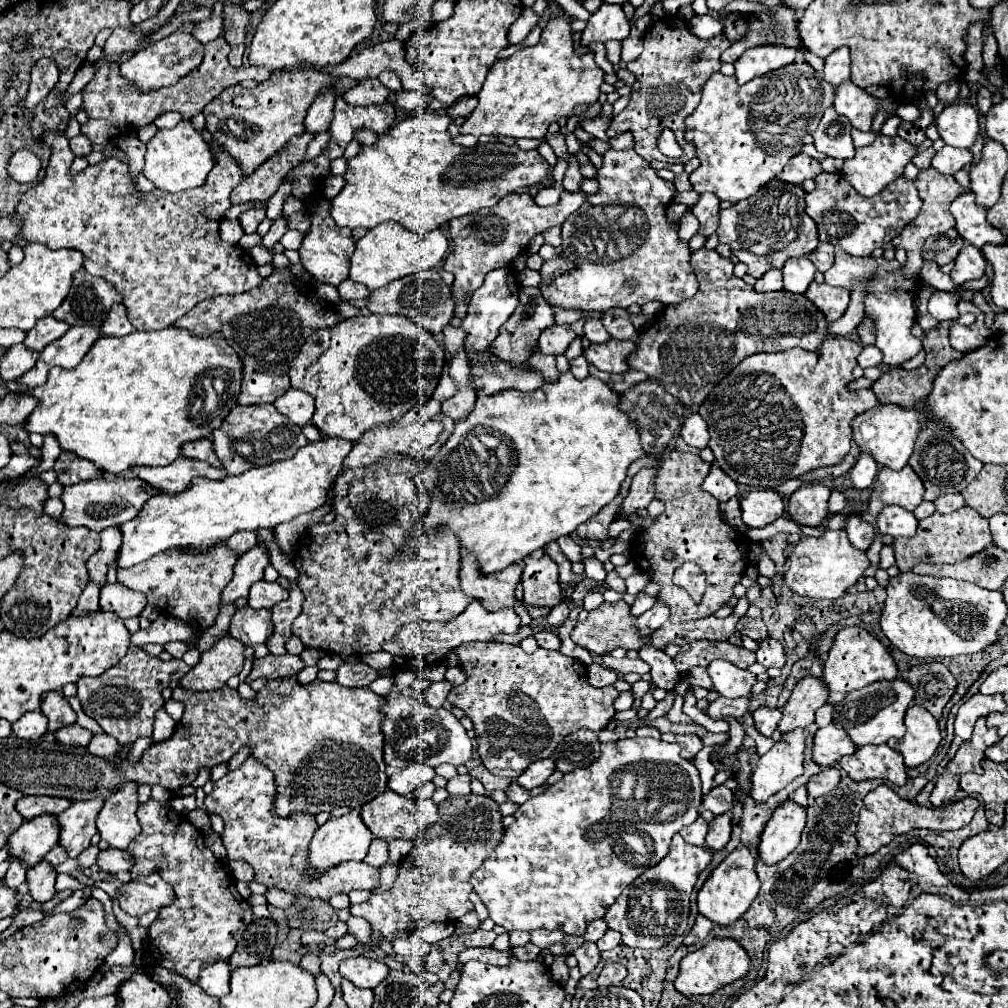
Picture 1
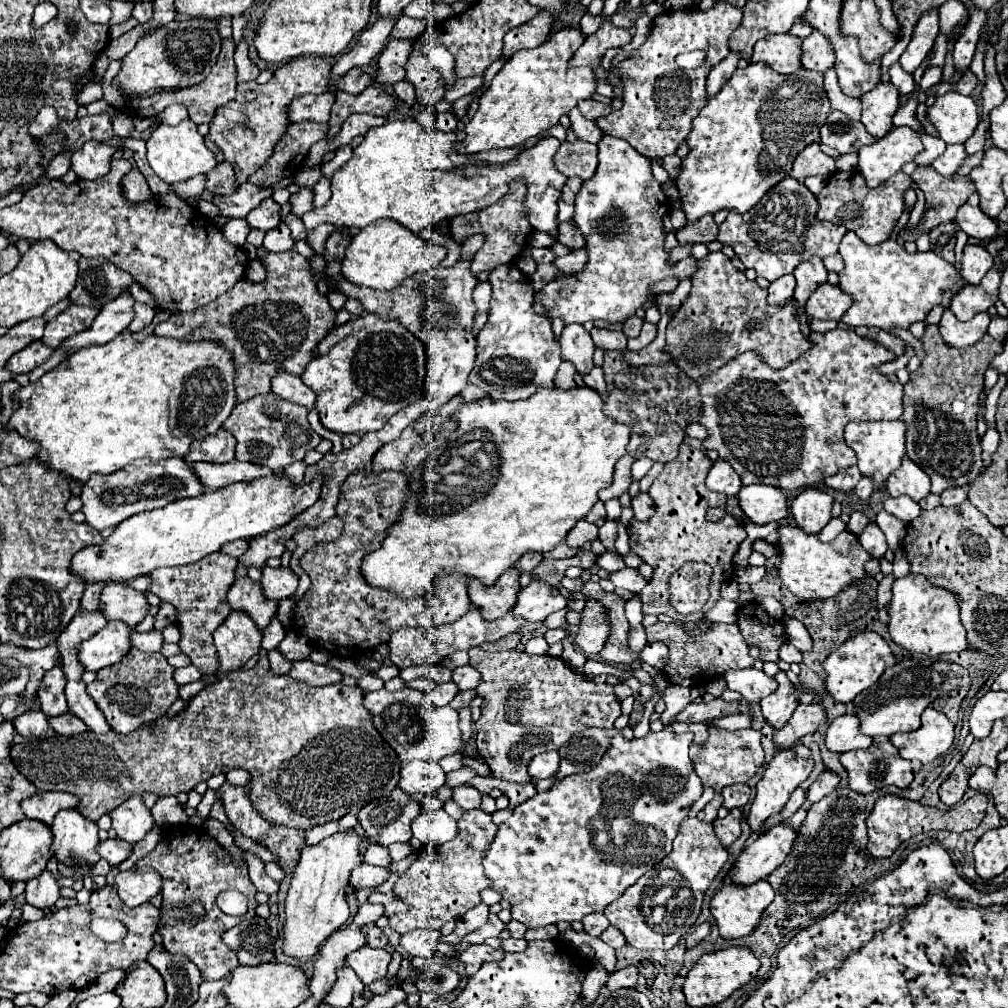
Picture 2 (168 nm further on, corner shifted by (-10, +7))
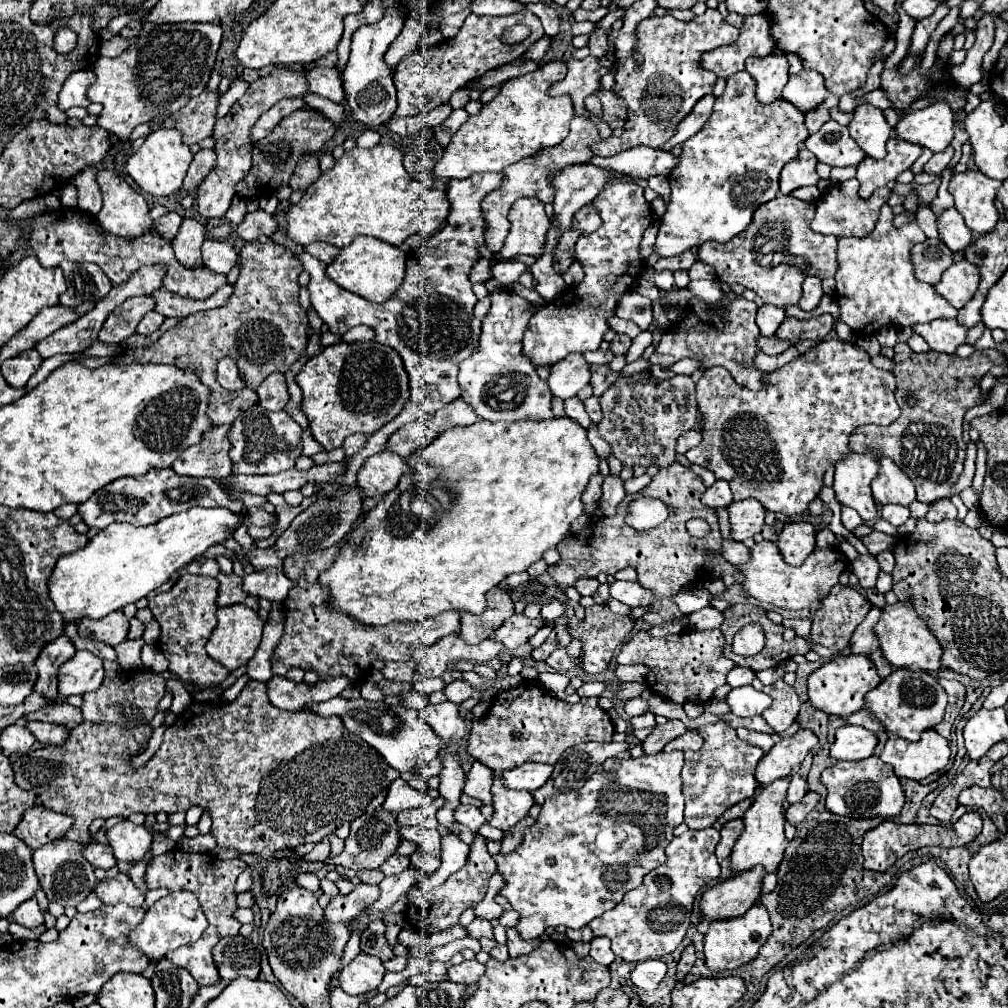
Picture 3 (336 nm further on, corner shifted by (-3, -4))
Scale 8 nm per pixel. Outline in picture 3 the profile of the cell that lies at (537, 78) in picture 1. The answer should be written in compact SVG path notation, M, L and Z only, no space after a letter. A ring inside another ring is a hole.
M561 59L545 61L537 71L517 79L509 79L501 85L497 97L481 107L481 111L453 135L451 145L445 149L443 159L435 165L437 177L465 179L473 173L501 171L511 163L517 163L535 151L559 145L569 131L569 121L575 115L571 99L567 95L551 97L547 91L555 81L561 81L567 73L567 65Z

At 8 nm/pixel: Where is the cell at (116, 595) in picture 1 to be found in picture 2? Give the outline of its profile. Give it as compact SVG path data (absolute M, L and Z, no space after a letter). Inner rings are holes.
M106 584L100 596L100 612L106 620L120 620L134 628L148 614L148 602L142 592L132 590L128 584Z

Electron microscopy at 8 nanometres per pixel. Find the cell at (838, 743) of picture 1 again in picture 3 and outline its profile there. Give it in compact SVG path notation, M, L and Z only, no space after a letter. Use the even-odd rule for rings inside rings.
M843 725L835 731L835 741L829 749L829 757L835 761L861 761L873 755L877 735L857 725Z

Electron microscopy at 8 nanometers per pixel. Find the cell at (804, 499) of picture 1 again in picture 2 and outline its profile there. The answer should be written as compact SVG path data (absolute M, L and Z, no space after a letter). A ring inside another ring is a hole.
M804 488L804 490L794 498L794 502L792 502L792 506L790 506L790 512L792 512L792 518L794 518L796 526L798 526L800 530L804 530L806 534L818 534L818 532L830 522L830 518L832 518L832 514L830 514L832 502L834 502L834 498L832 498L830 494L826 494L824 490L820 490L820 488Z

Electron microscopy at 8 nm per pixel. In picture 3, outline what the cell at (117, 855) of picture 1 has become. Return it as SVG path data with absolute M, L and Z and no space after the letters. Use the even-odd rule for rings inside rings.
M89 843L85 849L83 849L83 857L93 865L93 867L99 867L99 869L111 869L117 865L117 859L111 851L109 845L101 845L101 843Z

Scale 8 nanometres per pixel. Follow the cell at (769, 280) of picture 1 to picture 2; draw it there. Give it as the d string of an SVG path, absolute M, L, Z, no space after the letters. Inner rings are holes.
M792 274L790 276L782 276L776 282L772 282L768 286L768 304L772 304L772 306L786 306L792 300L794 286L796 286L796 280L794 280Z

